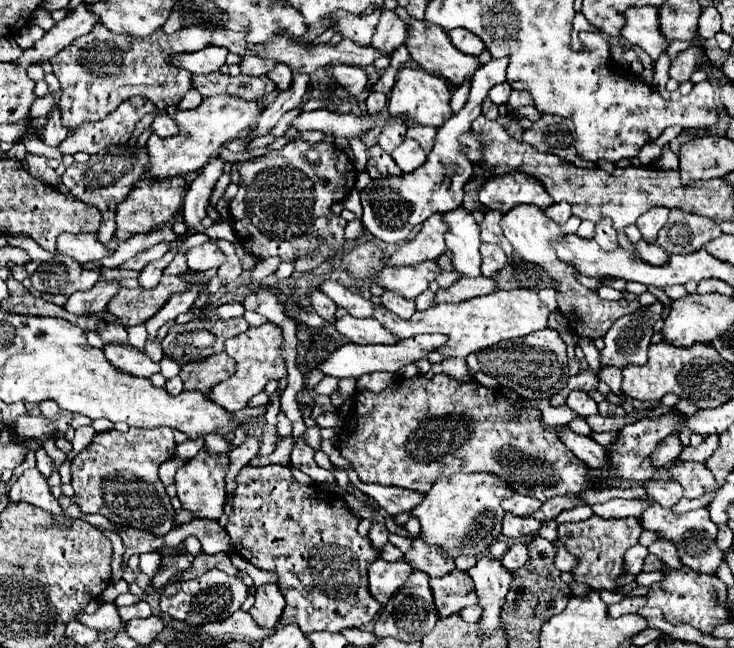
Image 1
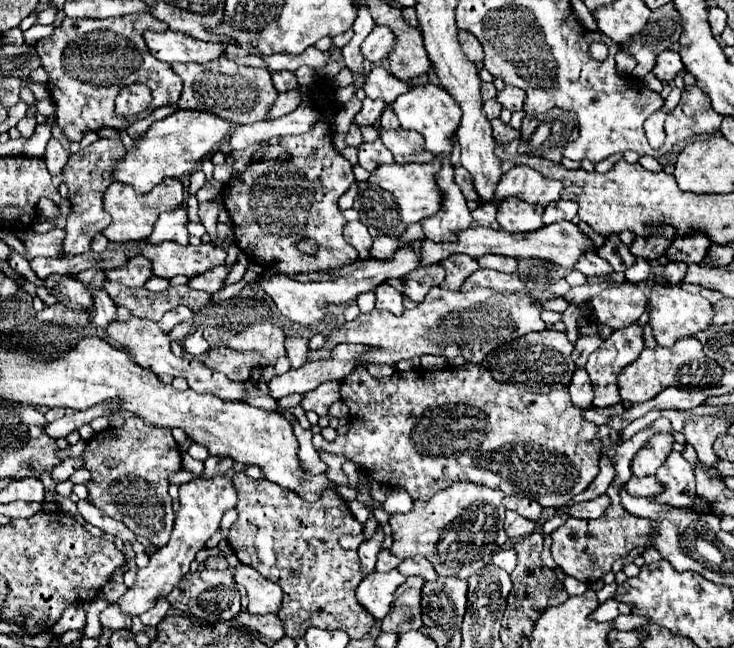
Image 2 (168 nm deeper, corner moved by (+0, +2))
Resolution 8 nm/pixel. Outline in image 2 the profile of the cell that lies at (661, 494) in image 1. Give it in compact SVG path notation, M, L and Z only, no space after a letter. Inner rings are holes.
M631 477L625 483L625 491L631 497L651 497L653 493L661 493L661 487L655 477Z

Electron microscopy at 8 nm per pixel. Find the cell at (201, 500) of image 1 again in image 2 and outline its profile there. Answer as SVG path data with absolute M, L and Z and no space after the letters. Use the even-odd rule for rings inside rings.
M217 475L213 479L195 477L191 483L183 483L179 487L179 501L181 501L181 509L177 511L175 529L173 529L169 545L161 547L155 555L151 555L149 565L139 569L135 585L129 587L127 593L117 601L121 613L125 615L139 617L141 613L149 611L159 597L167 597L173 591L173 587L189 571L189 565L195 559L197 551L201 551L205 543L213 537L213 533L219 529L219 523L225 511L237 505L237 493L227 475Z

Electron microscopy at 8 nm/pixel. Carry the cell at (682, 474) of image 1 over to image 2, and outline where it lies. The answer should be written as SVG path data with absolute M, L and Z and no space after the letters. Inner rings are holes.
M671 451L667 461L657 469L655 479L663 485L663 491L653 495L655 503L673 507L691 507L695 495L693 465L683 459L681 453Z

